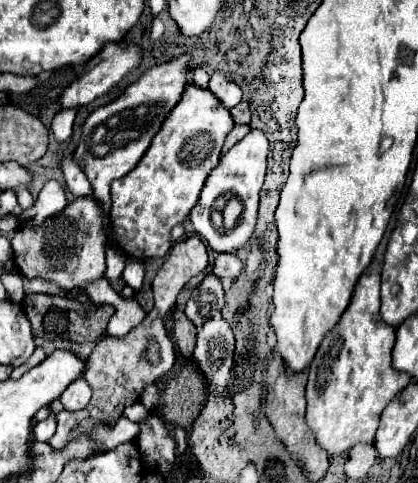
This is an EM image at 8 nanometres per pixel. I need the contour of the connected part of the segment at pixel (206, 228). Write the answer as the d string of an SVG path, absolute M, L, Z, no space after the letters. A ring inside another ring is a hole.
M251 130L243 140L239 140L227 154L221 156L219 164L211 170L209 178L205 180L205 188L201 190L201 196L197 204L193 206L189 220L195 228L195 232L209 244L211 250L215 252L237 252L237 248L245 246L249 238L253 236L255 224L257 224L257 208L259 208L259 192L265 180L265 170L267 170L267 152L269 152L269 142L261 130ZM225 198L239 198L243 202L243 212L235 228L223 230L213 224L213 212L219 212L219 202Z

